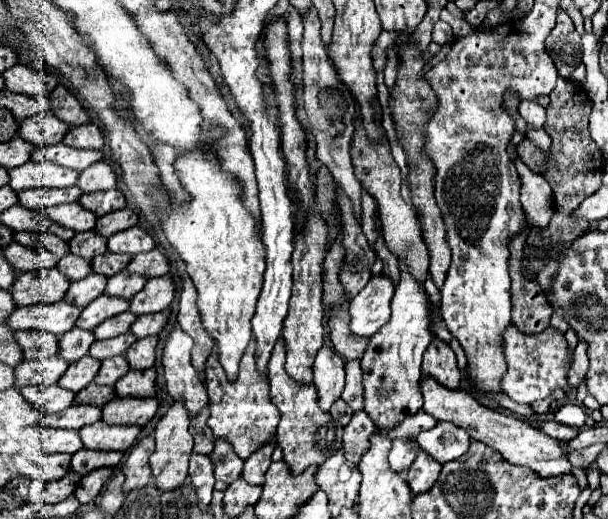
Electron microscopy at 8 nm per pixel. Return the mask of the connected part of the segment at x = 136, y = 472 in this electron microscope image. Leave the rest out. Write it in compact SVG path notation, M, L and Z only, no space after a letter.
M145 435L141 437L129 451L125 463L123 463L123 473L125 473L125 483L123 483L123 491L131 491L137 487L143 487L149 483L149 455L153 453L153 435Z

